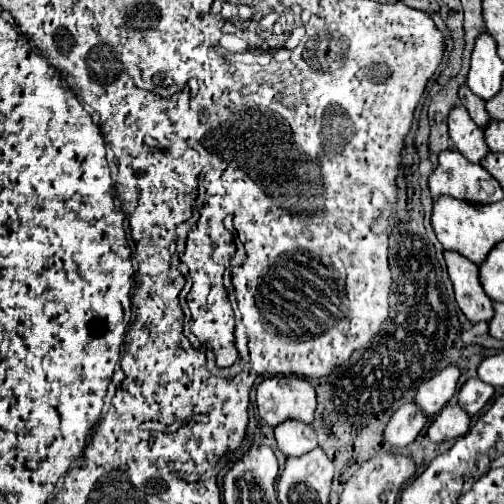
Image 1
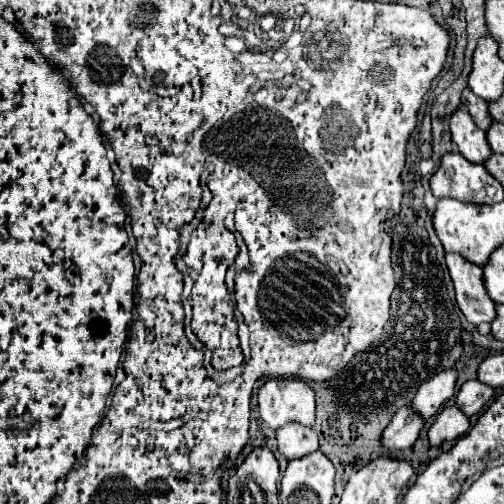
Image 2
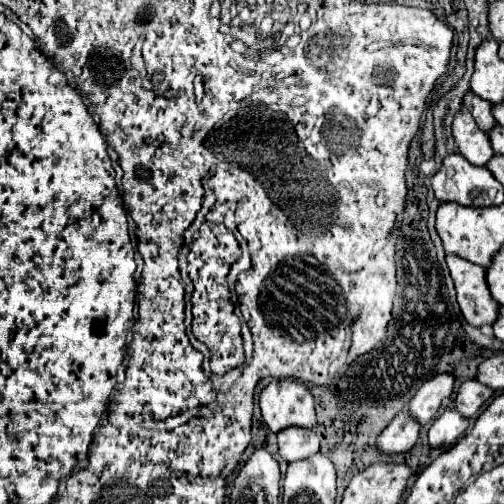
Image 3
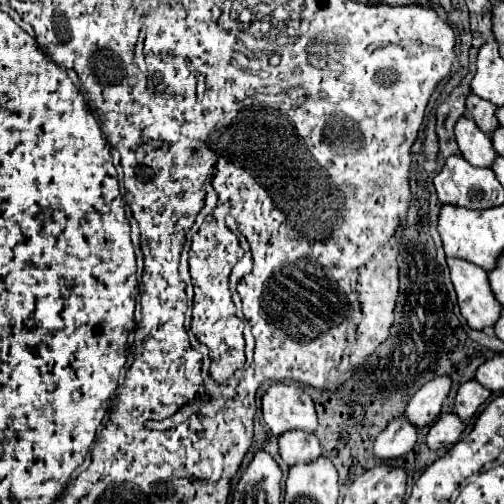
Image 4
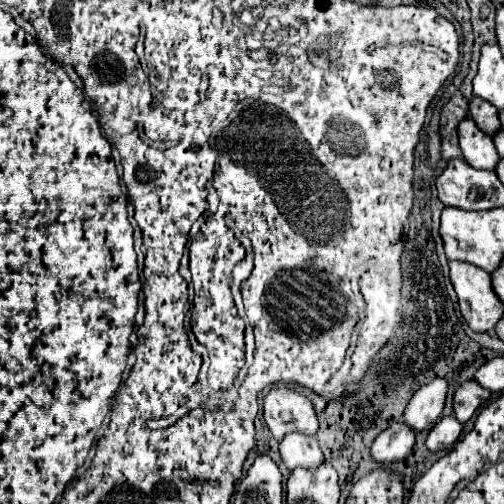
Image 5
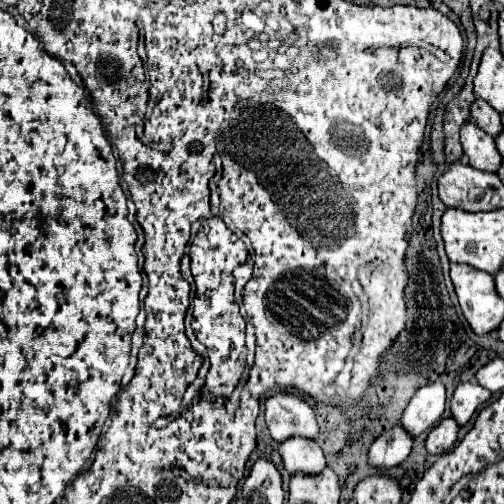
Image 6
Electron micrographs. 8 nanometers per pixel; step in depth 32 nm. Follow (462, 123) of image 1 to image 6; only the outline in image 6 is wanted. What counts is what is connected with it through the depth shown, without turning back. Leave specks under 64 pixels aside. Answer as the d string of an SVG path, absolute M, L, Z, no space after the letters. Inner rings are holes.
M470 120L462 126L460 142L472 168L484 170L484 172L498 172L502 164L502 156L500 152L496 152L494 138L490 138L484 130L480 130L476 122Z

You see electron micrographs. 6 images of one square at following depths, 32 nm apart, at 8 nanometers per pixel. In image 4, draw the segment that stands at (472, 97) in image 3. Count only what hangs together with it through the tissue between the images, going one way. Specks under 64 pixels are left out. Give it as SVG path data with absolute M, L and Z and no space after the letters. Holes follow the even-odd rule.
M470 94L466 100L466 108L468 112L472 112L472 118L478 124L478 128L484 130L486 134L492 134L500 126L496 120L496 106L492 102Z

